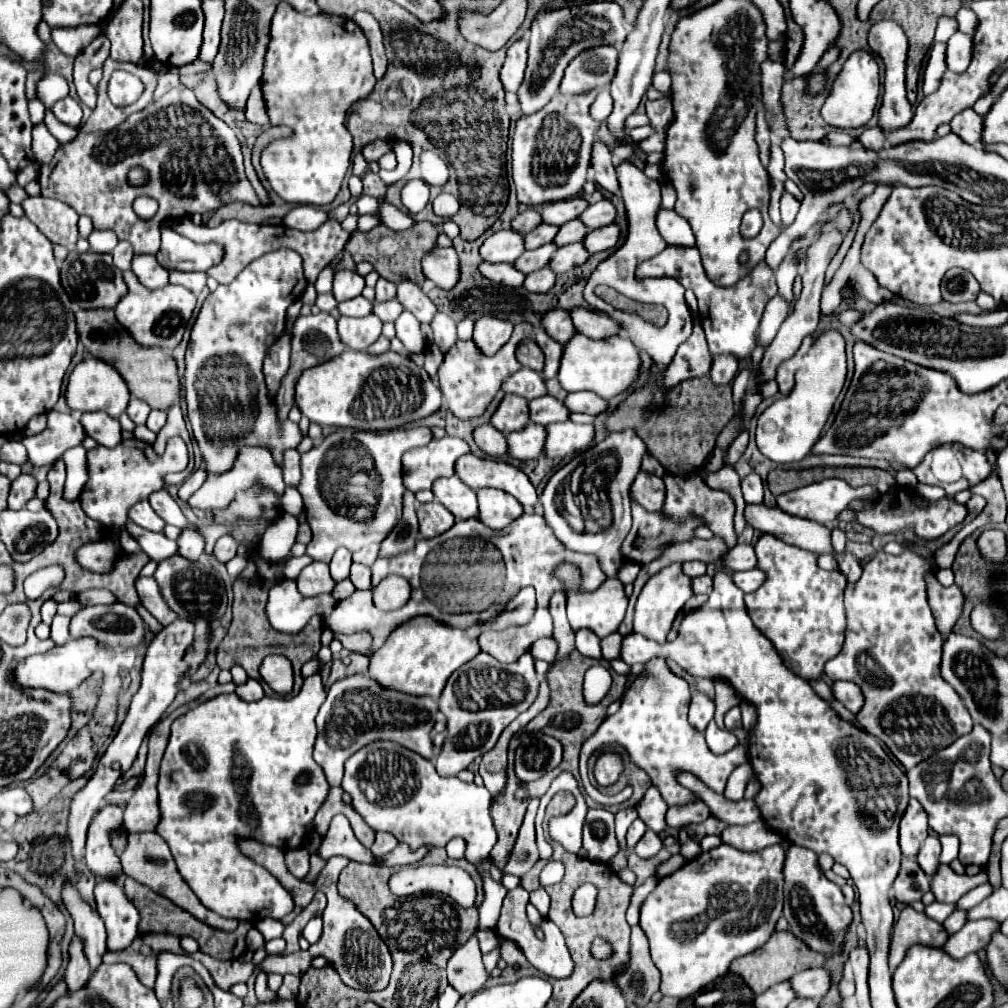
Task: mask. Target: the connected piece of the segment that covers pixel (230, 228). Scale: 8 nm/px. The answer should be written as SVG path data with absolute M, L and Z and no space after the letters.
M177 219L177 221L173 221L173 229L179 235L185 235L185 237L189 237L195 243L217 241L217 243L221 243L225 247L223 261L217 267L213 267L213 269L207 271L207 275L213 277L219 283L231 283L245 269L245 265L249 265L257 257L261 257L261 255L265 255L269 251L275 251L279 247L297 251L301 255L301 259L303 259L305 279L309 283L315 283L317 281L317 275L321 273L321 269L327 267L335 259L335 255L345 247L345 243L349 241L349 233L345 233L341 229L341 223L335 221L335 219L329 219L325 225L321 225L317 231L311 231L311 233L289 229L285 225L251 225L251 223L243 223L243 221L237 221L237 219L223 221L217 227L195 225L191 219Z

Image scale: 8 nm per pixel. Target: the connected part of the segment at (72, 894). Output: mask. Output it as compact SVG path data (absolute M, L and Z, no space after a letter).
M65 885L63 889L63 901L75 921L75 933L83 943L85 957L91 965L91 971L95 971L101 965L101 959L105 955L105 925L103 919L93 911L77 893L73 885Z

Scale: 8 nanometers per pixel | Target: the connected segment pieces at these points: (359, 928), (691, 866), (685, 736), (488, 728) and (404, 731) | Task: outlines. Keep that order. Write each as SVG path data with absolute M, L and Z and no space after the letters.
M325 891L329 903L323 913L323 935L317 941L317 949L323 953L323 957L337 969L343 983L355 989L367 989L367 991L379 991L389 983L391 969L393 969L393 957L389 953L389 947L381 939L381 935L375 931L373 923L357 911L355 903L341 897L339 891Z
M723 843L657 883L641 907L639 925L649 939L653 963L661 971L663 995L685 999L699 993L725 975L733 959L767 943L783 911L783 861L781 845L745 853Z
M651 659L647 663L647 671L643 671L641 675L645 679L641 681L639 691L637 691L637 681L633 681L625 691L625 695L621 697L621 709L603 721L597 733L583 743L581 751L591 751L593 755L607 745L613 743L621 745L629 753L631 761L639 769L649 773L653 785L661 791L667 805L683 805L697 799L691 791L687 791L675 781L675 771L679 769L695 773L715 793L723 793L731 771L749 761L747 747L737 745L733 747L731 753L725 755L713 755L709 751L705 737L697 729L693 729L687 721L687 711L691 701L689 685L685 679L669 671L665 659Z
M479 653L475 659L455 671L439 699L439 709L447 715L449 737L439 753L435 767L441 775L457 775L467 765L493 749L501 731L523 711L531 707L539 693L539 679L535 673L535 659L531 653L521 655L511 665L499 663L487 653Z
M367 675L343 677L331 685L327 701L317 715L317 741L313 759L325 771L327 781L333 787L341 787L343 763L361 747L369 745L375 739L391 739L403 747L417 751L419 755L433 759L435 747L431 739L433 729L433 711L437 711L437 701L431 697L413 697L399 691L387 691L377 681Z

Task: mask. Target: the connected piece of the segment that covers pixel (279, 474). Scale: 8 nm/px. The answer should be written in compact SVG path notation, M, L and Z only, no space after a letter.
M241 447L239 449L239 455L233 463L233 469L225 471L225 473L219 473L219 475L209 475L203 483L203 487L199 491L195 491L191 497L189 497L189 505L191 507L197 507L201 511L221 511L225 507L229 507L229 503L235 499L237 491L245 491L253 485L261 485L261 487L267 487L271 491L275 491L277 495L283 495L285 491L285 481L283 481L283 471L281 467L273 461L273 455L267 447Z

